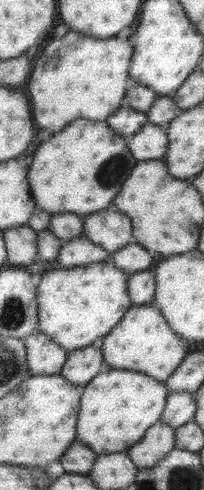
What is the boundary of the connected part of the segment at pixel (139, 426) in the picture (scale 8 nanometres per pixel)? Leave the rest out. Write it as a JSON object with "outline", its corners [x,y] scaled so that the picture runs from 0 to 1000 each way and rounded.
{"outline":[[[515,751],[417,786],[377,851],[377,896],[475,929],[618,922],[779,859],[828,794],[696,761]]]}

